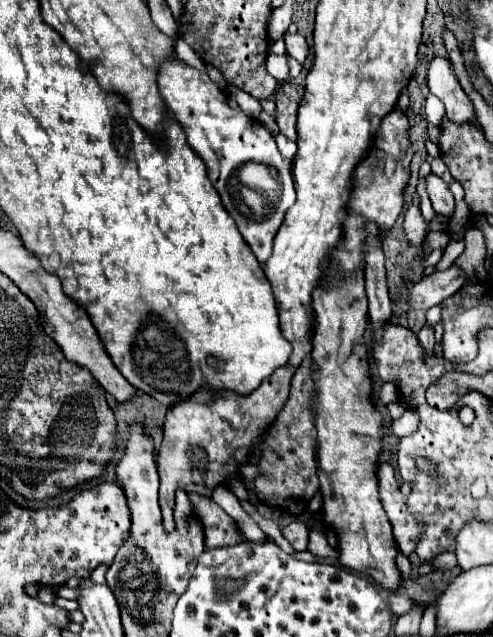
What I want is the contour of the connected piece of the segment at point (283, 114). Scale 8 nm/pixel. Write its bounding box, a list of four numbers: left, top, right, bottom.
[276,81,304,139]

